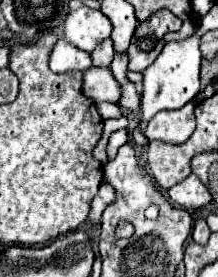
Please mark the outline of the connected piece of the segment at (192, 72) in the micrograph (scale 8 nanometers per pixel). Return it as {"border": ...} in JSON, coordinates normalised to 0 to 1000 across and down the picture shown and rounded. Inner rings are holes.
{"border":[[[894,116],[894,137],[858,137],[830,152],[775,152],[757,159],[748,188],[720,202],[720,217],[656,260],[656,354],[647,354],[647,448],[683,440],[729,397],[812,397],[876,368],[913,325],[913,260],[922,260],[922,188],[913,188],[913,130]]]}

